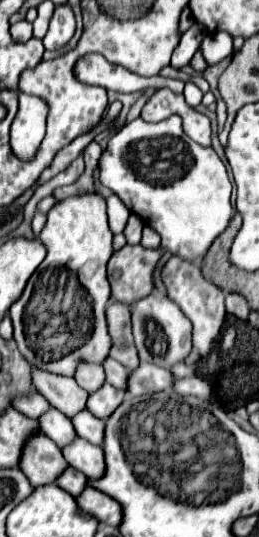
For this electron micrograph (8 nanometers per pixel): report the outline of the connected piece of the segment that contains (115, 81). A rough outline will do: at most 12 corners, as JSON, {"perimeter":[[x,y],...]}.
{"perimeter":[[89,54],[75,66],[81,82],[115,92],[147,86],[181,94],[185,82],[137,76],[123,66]]}

